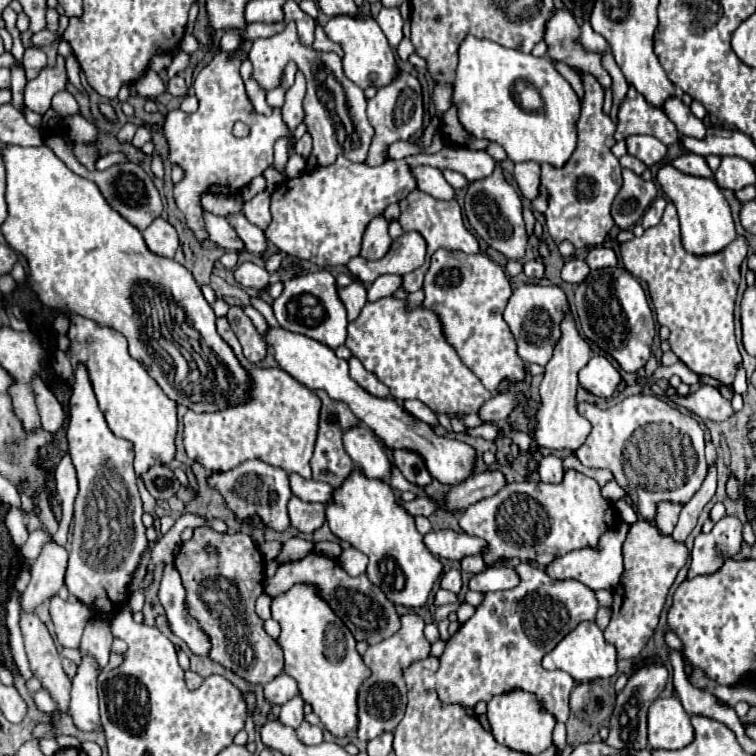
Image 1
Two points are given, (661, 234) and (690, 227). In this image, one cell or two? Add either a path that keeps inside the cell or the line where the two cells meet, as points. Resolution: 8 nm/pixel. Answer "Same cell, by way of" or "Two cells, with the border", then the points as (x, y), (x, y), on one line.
Two cells, with the border (667, 199), (671, 199), (671, 202), (673, 202), (677, 209), (678, 219), (680, 220), (681, 244), (687, 252), (695, 256), (710, 256), (722, 251)

